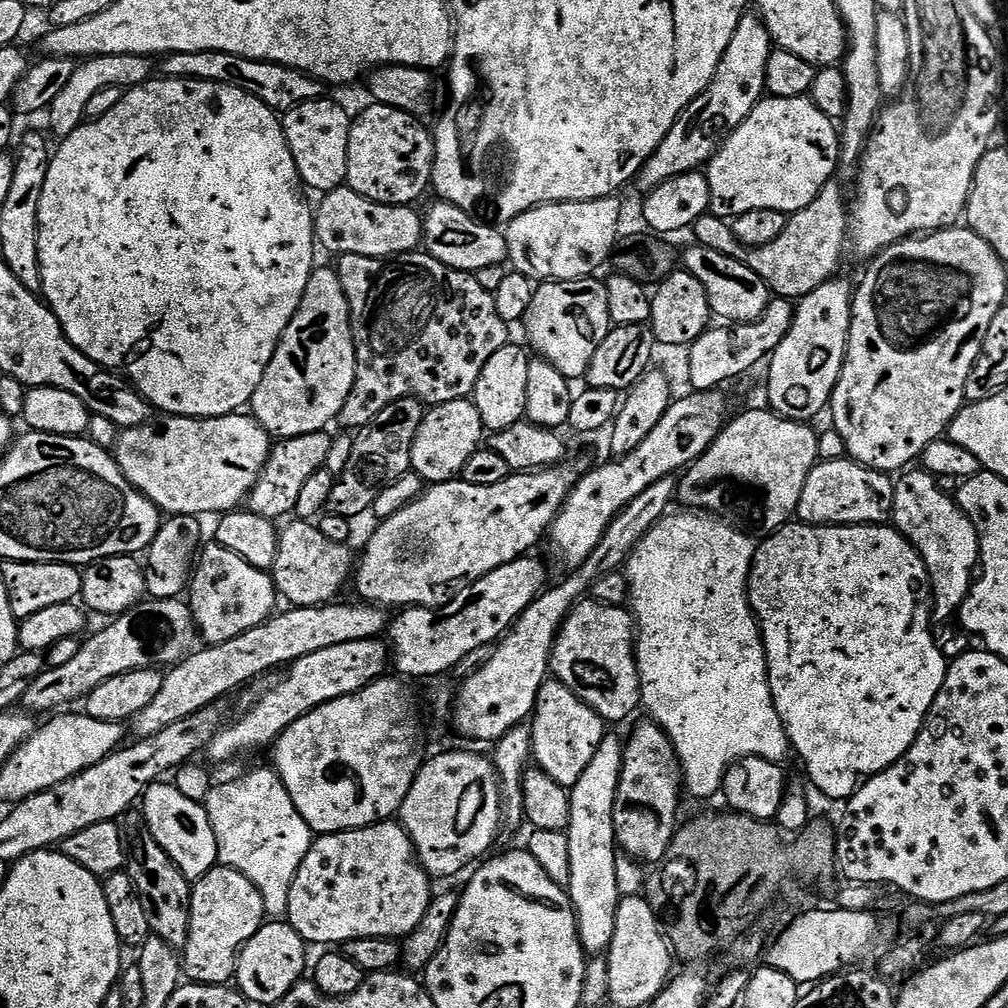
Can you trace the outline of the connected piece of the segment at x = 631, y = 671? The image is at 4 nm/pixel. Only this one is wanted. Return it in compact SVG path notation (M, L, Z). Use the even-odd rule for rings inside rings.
M586 598L573 605L552 645L550 670L553 677L578 694L578 698L610 724L626 719L641 705L635 629L629 609Z

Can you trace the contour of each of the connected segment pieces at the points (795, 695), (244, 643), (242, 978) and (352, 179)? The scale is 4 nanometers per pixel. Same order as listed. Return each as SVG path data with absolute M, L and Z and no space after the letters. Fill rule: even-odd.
M789 522L775 532L765 535L757 543L752 569L748 575L748 601L752 613L760 623L760 636L764 640L764 653L768 659L770 694L778 710L778 718L782 718L791 751L800 755L813 786L822 795L829 796L832 800L840 800L839 802L847 801L869 776L885 772L890 765L904 757L906 750L910 750L932 708L934 698L938 698L938 690L942 690L942 682L948 673L949 657L944 655L944 649L939 643L936 645L936 640L928 629L928 624L933 623L934 601L926 566L918 550L914 550L911 542L892 526Z
M329 602L319 604L317 608L289 607L289 612L277 611L275 614L263 620L254 630L246 630L246 634L238 634L238 638L230 638L230 642L221 644L210 644L201 647L201 652L193 651L185 655L179 662L171 665L167 669L162 690L158 690L158 695L154 697L154 702L146 706L131 721L130 728L136 731L137 737L158 734L158 730L166 730L166 726L174 722L182 722L190 714L198 710L207 708L217 703L219 696L224 696L227 692L235 690L239 684L248 684L251 680L256 680L259 676L267 674L271 668L283 669L285 666L293 664L298 658L306 654L314 654L314 650L326 650L326 646L342 646L342 642L362 642L363 640L374 640L385 635L390 624L390 616L383 607L367 602L355 602L356 604L340 604L341 602Z
M266 922L260 927L258 934L254 934L254 938L250 938L250 942L244 944L244 949L241 950L240 956L236 960L235 987L240 995L253 1005L268 1004L268 1006L275 1006L282 998L286 998L286 994L290 994L290 990L295 984L301 983L303 976L300 975L303 974L304 967L306 967L306 972L310 964L310 956L308 960L307 951L309 952L309 949L306 947L304 939L292 929L291 924L287 922Z
M375 102L369 103L369 108L361 114L360 117L353 119L351 121L352 129L348 135L348 179L346 181L347 187L353 188L358 194L362 194L366 198L370 198L374 202L379 204L406 204L409 206L415 205L416 199L425 191L429 191L432 182L432 167L434 166L434 158L436 157L436 141L434 139L433 133L428 132L423 128L421 121L415 116L411 116L409 112L403 112L397 108L391 108L385 104L378 104Z

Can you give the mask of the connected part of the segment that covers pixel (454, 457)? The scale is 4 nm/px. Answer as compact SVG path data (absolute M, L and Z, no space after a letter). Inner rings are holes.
M471 399L433 404L425 411L422 426L418 426L418 434L414 438L412 471L418 473L429 485L455 480L466 462L470 462L470 458L481 447L480 439L483 436L485 439L486 429Z

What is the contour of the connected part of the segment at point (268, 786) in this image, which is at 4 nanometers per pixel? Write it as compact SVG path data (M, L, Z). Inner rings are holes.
M271 767L256 768L237 780L217 783L210 790L206 807L218 842L219 863L246 874L258 886L269 917L287 917L290 886L298 866L302 866L302 858L312 848L314 833L302 814L298 814L298 806L294 806L278 773Z

